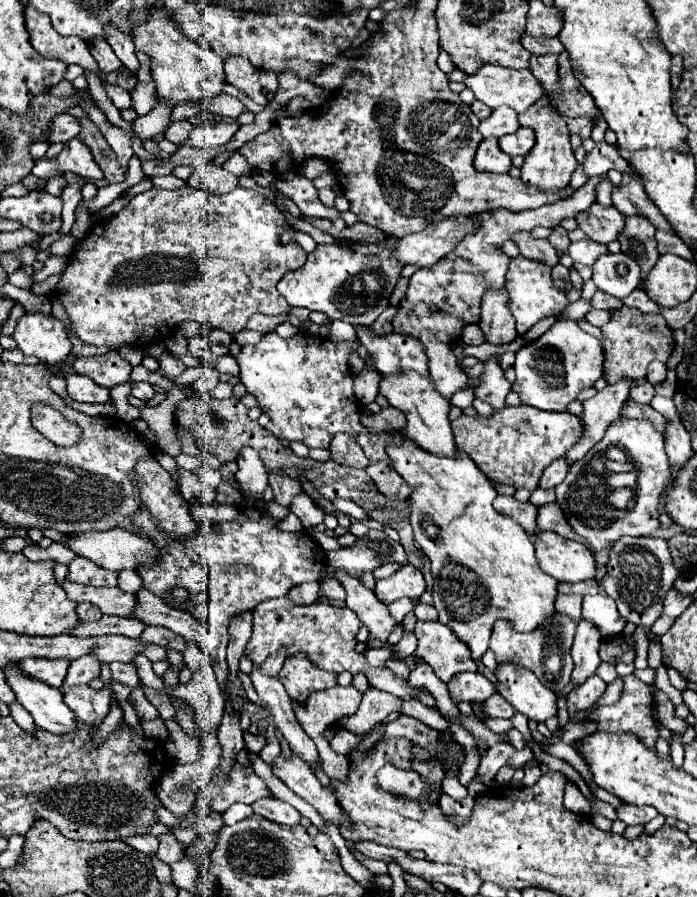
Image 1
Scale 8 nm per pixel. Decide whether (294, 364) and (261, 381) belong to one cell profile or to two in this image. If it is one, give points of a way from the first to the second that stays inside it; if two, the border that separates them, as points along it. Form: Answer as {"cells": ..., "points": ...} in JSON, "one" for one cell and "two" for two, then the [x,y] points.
{"cells":"one","points":[[279,376]]}

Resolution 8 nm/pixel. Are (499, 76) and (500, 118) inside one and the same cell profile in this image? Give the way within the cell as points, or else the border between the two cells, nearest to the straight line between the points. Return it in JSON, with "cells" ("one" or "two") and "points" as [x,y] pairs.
{"cells":"two","points":[[492,109],[497,108],[498,106],[506,105],[509,106],[509,109],[515,110],[519,115]]}

